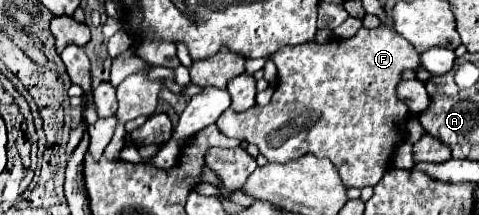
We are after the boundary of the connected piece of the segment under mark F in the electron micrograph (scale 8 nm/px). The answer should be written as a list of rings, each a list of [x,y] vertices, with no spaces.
[[[380,25],[380,27],[376,27],[376,29],[364,29],[364,27],[362,27],[362,29],[360,29],[354,37],[350,37],[350,39],[332,39],[332,41],[328,41],[328,43],[324,43],[324,45],[310,41],[310,43],[302,43],[302,45],[298,45],[298,47],[282,47],[282,49],[278,49],[270,59],[272,59],[274,65],[278,67],[278,87],[276,87],[276,91],[274,91],[274,95],[272,95],[272,101],[270,101],[268,105],[264,105],[264,107],[250,107],[250,109],[244,111],[244,113],[236,113],[236,111],[232,111],[232,109],[226,109],[226,111],[218,117],[218,121],[216,121],[218,129],[220,129],[226,137],[234,137],[234,139],[240,139],[240,141],[246,141],[246,143],[254,143],[254,145],[260,149],[260,153],[262,153],[270,163],[288,163],[288,161],[294,161],[294,159],[298,159],[298,157],[302,157],[302,155],[312,153],[312,155],[316,155],[316,157],[326,157],[326,159],[330,159],[330,161],[338,167],[340,177],[342,177],[342,181],[344,181],[346,187],[358,187],[358,189],[362,189],[362,187],[366,187],[366,185],[372,185],[372,187],[374,187],[374,185],[384,177],[384,173],[390,169],[390,159],[394,157],[396,147],[404,141],[404,135],[406,135],[408,107],[398,99],[396,87],[398,87],[398,83],[400,83],[400,79],[402,79],[402,73],[404,73],[406,69],[416,71],[416,69],[422,67],[420,53],[414,49],[414,45],[412,45],[408,39],[404,39],[402,35],[398,35],[394,29],[390,29],[390,27],[386,27],[386,25]]]

